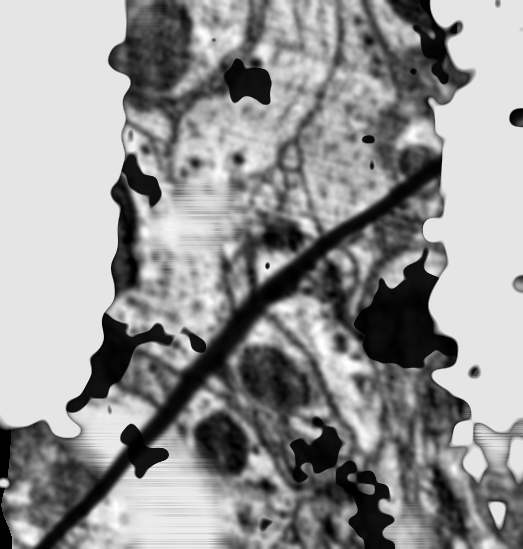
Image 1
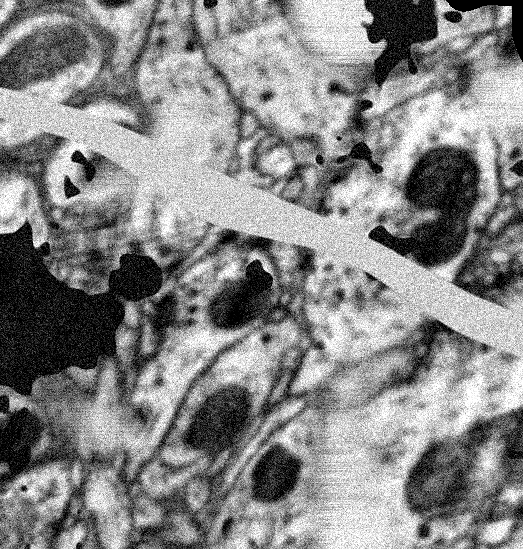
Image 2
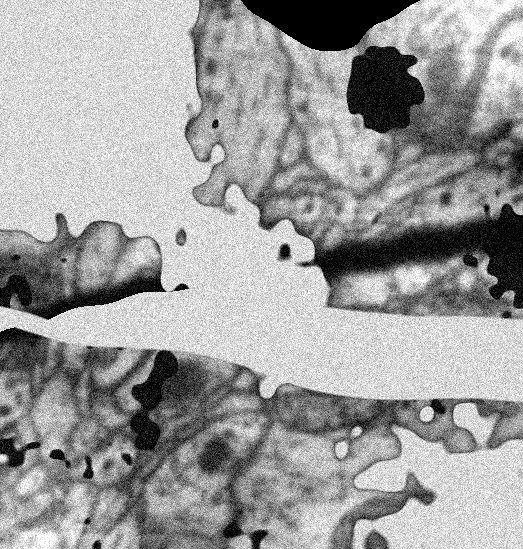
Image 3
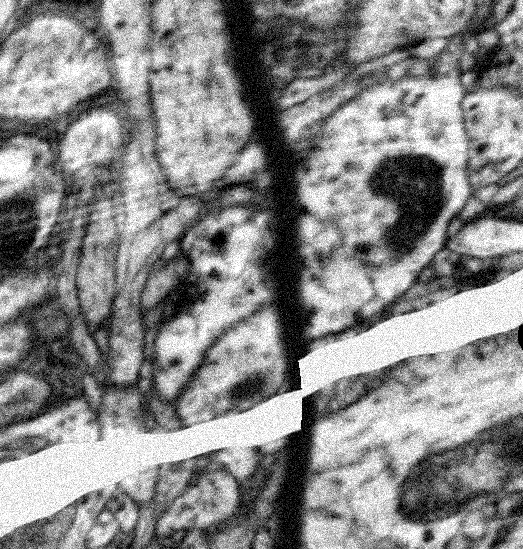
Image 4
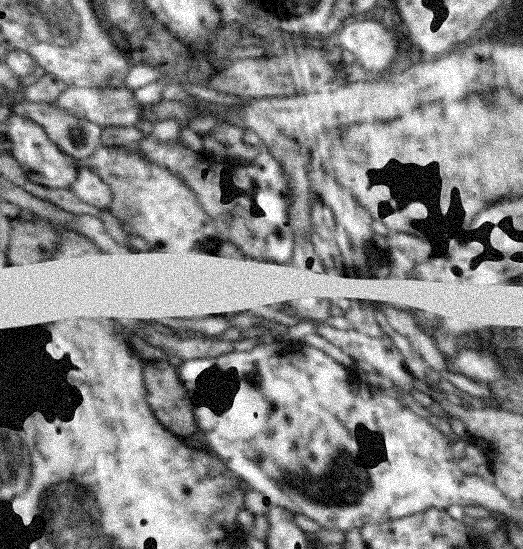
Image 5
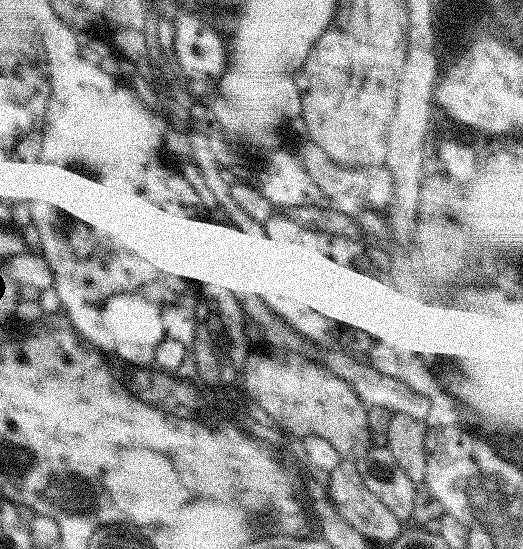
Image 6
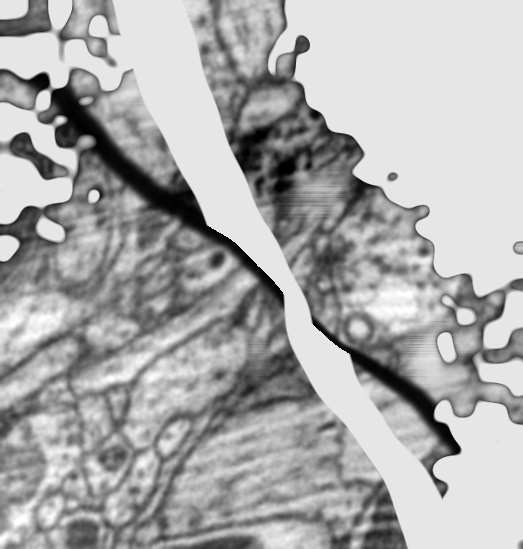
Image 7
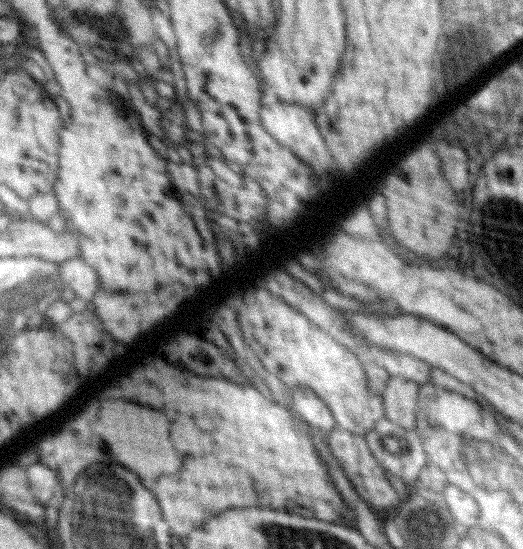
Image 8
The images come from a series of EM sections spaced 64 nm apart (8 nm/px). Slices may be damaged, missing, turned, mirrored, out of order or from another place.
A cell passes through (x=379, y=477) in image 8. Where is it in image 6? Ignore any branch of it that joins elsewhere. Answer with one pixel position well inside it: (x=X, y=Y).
(x=357, y=506)

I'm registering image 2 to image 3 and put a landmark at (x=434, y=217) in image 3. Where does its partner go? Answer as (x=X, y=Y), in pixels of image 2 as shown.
(x=400, y=136)

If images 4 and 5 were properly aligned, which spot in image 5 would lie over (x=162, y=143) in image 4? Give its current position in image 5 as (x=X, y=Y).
(x=366, y=127)

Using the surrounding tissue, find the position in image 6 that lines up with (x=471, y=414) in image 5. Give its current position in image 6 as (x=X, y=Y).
(x=143, y=58)

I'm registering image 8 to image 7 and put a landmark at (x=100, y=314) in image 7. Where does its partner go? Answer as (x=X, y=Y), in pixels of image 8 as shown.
(x=389, y=293)

